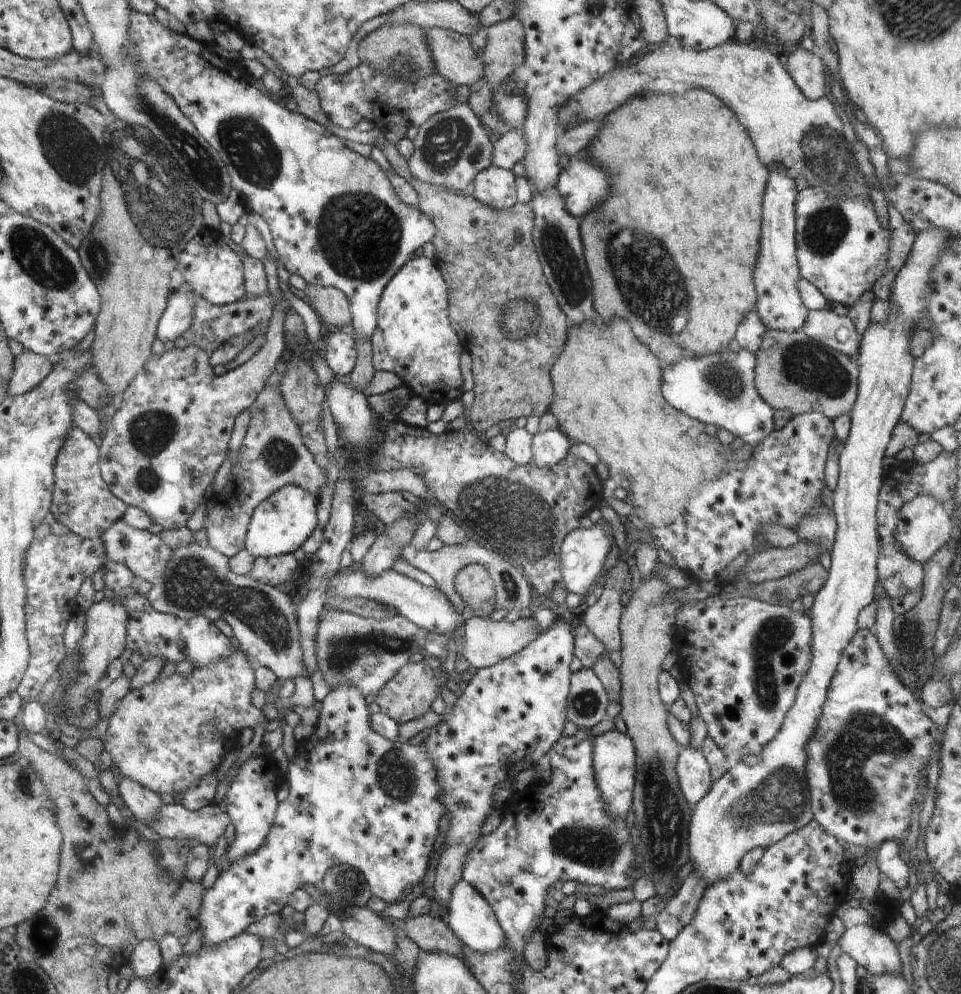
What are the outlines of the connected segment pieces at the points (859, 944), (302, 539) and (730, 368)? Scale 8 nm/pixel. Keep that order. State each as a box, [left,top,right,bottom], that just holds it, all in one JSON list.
[[839,925,901,975],[245,485,318,559],[662,347,776,448]]

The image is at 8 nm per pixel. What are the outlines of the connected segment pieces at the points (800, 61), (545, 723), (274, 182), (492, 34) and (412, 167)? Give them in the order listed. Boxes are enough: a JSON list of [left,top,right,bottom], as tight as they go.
[[784,46,824,99],[422,623,575,906],[131,10,437,339],[482,17,526,89],[407,103,493,192]]

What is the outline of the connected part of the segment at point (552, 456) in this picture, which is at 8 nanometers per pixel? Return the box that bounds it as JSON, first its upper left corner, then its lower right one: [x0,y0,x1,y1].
[530,428,570,467]

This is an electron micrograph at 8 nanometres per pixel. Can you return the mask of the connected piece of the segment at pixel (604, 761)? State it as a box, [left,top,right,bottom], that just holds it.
[593,729,636,819]

